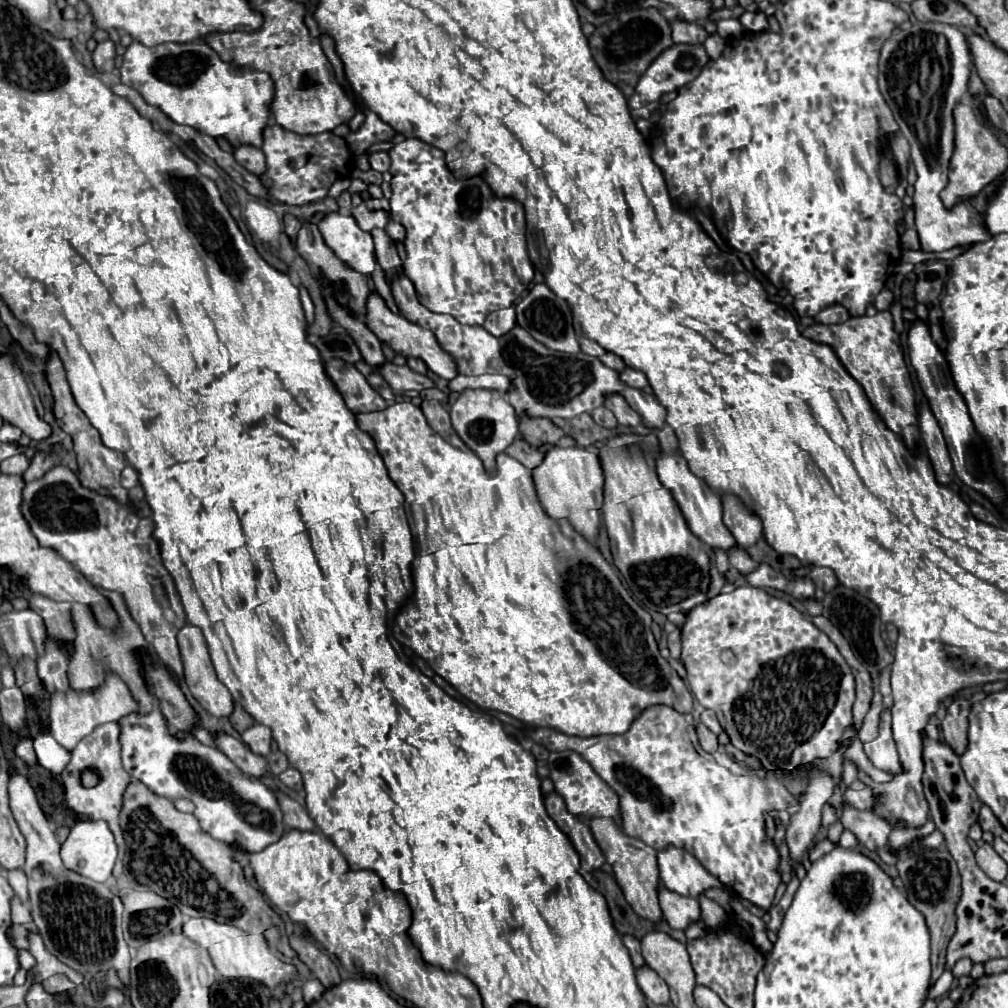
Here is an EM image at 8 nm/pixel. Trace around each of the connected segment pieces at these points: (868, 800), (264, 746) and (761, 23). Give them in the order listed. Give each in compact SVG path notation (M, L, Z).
M847 788L844 799L846 799L852 807L856 807L856 809L860 810L874 809L874 805L876 805L876 801L872 799L872 791L853 790Z
M252 725L242 733L242 741L256 753L256 755L268 755L270 743L272 743L272 731L264 725Z
M756 11L756 13L744 13L742 17L740 17L740 23L744 25L744 29L746 31L750 31L750 33L764 33L766 29L768 29L768 19L766 19L766 15L762 13L762 11Z

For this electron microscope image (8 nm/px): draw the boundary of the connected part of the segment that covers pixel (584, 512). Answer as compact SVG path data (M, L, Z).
M552 447L544 463L534 469L534 485L544 511L552 519L568 519L576 533L588 541L596 541L600 509L604 505L604 473L594 453L582 447Z

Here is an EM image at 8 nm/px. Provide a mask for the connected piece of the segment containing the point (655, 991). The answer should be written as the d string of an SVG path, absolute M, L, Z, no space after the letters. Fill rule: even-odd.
M642 967L636 973L638 985L642 989L642 993L646 995L648 1001L658 1003L658 1005L670 1005L670 995L668 995L668 985L648 967Z

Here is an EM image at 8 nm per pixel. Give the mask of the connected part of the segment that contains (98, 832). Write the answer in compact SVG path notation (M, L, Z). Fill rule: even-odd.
M88 819L88 821L78 821L72 827L68 839L62 843L60 855L62 855L62 861L68 869L72 869L84 877L90 877L92 881L106 883L112 877L112 869L118 859L118 845L116 845L114 835L112 835L106 821Z

